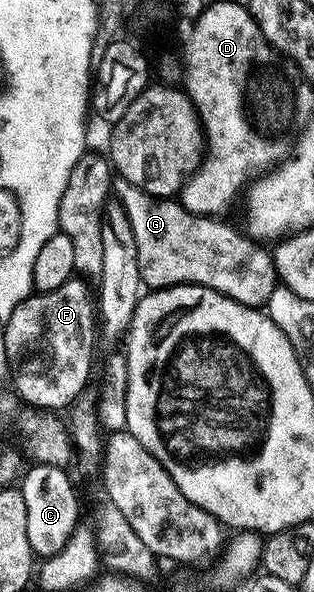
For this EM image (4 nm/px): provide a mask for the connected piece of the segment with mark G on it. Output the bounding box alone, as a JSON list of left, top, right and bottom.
[113,179,277,308]

